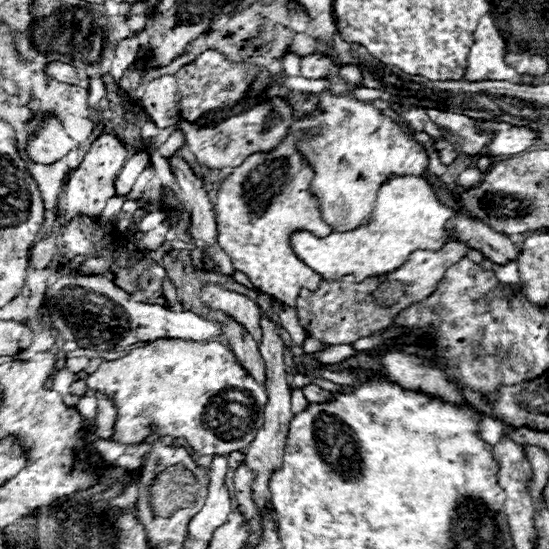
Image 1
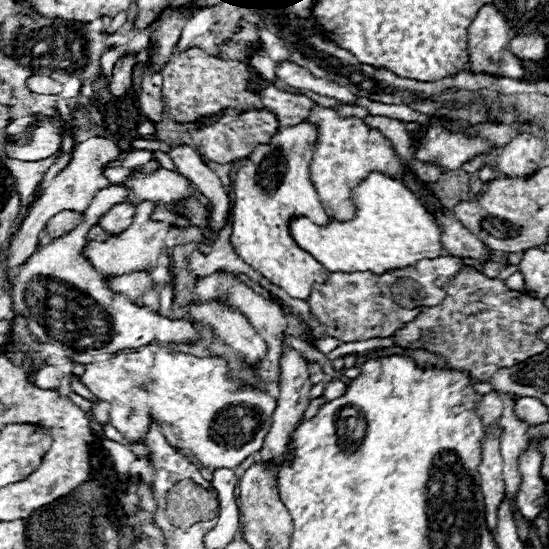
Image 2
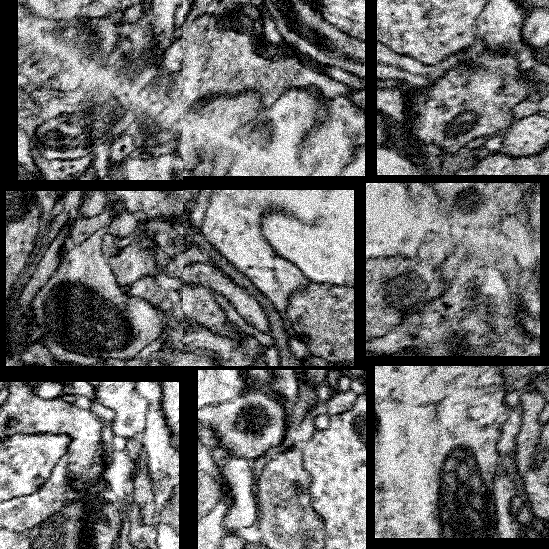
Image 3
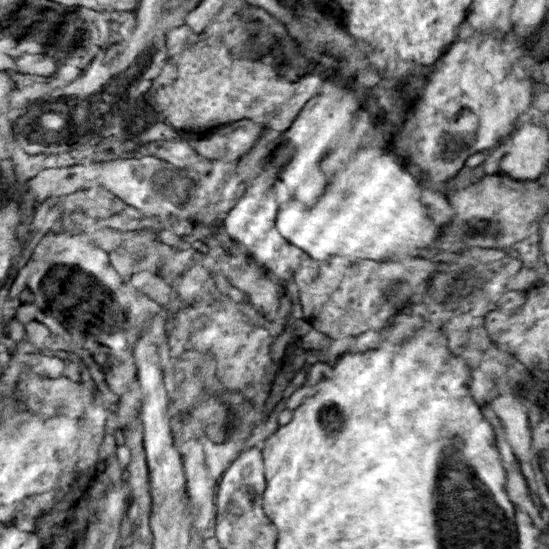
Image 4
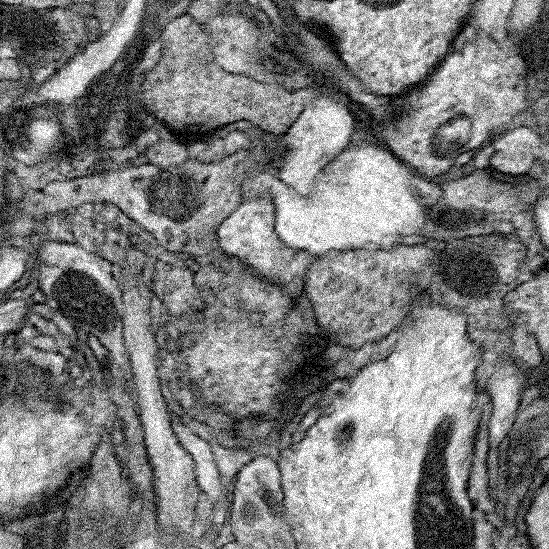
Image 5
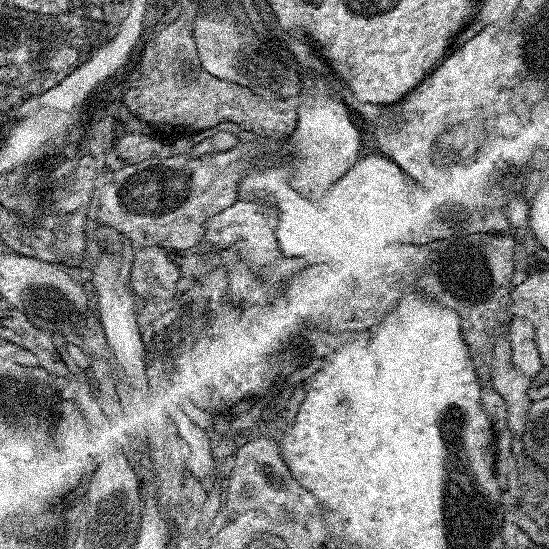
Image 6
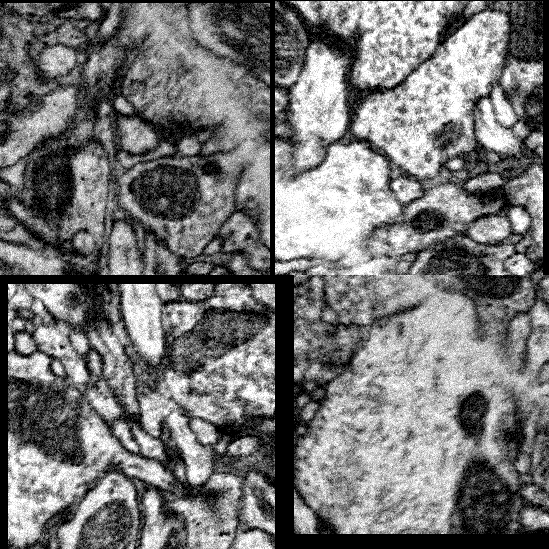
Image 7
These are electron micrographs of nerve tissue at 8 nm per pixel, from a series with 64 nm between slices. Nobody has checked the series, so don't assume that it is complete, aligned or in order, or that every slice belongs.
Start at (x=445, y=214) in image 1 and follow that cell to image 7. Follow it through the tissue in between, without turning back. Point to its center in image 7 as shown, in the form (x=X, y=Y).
(x=328, y=211)

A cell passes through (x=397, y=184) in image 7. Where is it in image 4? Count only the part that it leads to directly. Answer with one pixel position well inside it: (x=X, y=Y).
(x=437, y=206)

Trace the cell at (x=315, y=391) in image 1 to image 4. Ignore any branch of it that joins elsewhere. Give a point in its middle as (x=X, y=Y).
(x=300, y=396)

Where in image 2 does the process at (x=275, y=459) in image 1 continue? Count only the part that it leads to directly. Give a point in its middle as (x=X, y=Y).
(x=293, y=404)

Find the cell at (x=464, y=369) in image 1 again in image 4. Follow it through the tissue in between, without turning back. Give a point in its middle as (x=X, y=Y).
(x=463, y=291)

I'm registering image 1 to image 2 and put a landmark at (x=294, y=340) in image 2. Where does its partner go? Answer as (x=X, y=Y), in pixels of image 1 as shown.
(x=273, y=335)

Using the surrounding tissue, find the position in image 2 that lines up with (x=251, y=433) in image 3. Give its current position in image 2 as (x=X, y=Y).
(x=232, y=439)

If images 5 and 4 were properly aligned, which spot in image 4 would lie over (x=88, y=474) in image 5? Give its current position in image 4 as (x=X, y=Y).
(x=94, y=475)

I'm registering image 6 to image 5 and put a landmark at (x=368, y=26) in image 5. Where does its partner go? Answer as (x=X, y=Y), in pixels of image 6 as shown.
(x=357, y=33)

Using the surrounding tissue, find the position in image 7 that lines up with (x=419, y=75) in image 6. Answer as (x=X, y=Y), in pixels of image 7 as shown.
(x=417, y=60)

